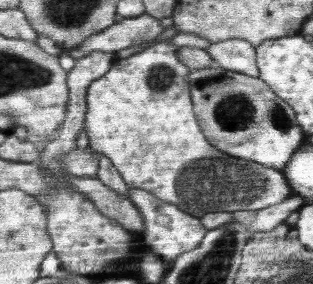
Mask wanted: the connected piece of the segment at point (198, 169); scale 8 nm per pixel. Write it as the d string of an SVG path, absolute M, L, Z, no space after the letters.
M170 38L157 42L128 58L119 59L104 76L90 84L83 126L90 141L86 150L108 156L127 187L132 185L148 191L199 219L212 212L257 211L294 194L282 170L237 158L210 146L192 112L191 90L187 82L191 69L178 60L178 49Z

